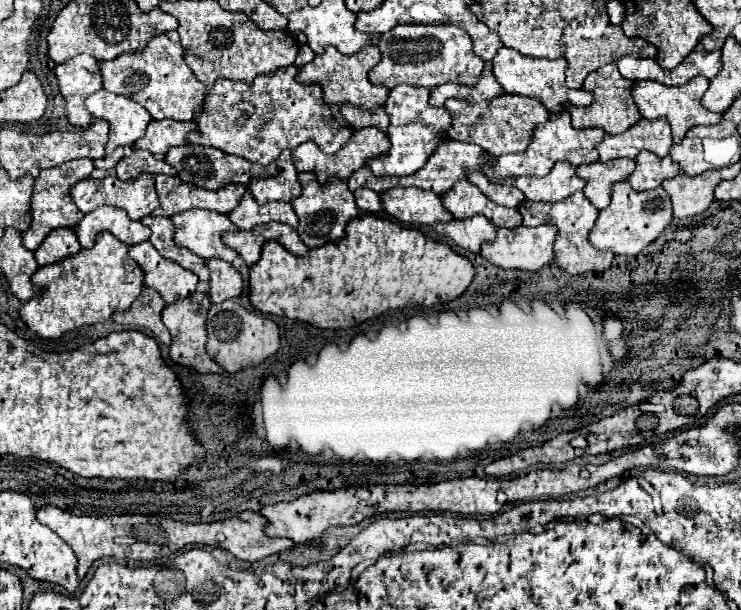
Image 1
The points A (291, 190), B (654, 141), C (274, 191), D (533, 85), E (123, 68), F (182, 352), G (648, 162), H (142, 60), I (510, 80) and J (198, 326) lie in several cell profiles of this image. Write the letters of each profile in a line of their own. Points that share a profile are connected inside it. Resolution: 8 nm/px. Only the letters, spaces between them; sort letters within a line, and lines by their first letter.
A C
B
D I
E H
F J
G

